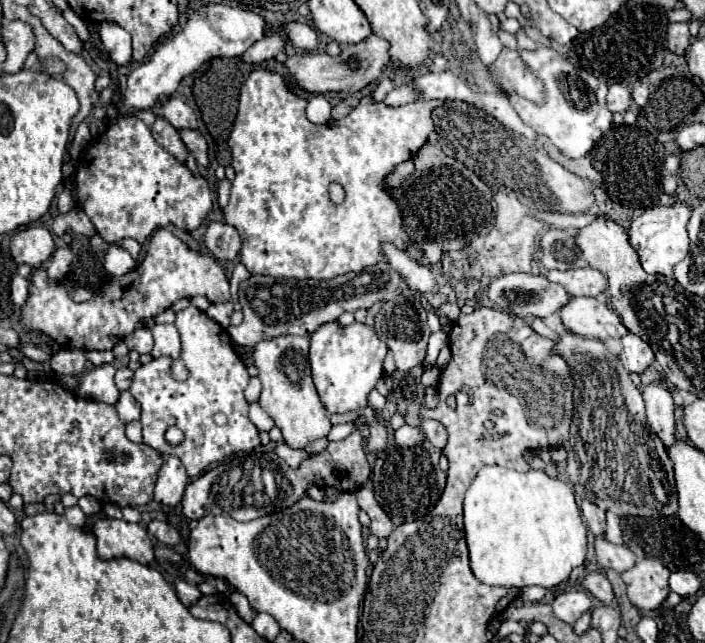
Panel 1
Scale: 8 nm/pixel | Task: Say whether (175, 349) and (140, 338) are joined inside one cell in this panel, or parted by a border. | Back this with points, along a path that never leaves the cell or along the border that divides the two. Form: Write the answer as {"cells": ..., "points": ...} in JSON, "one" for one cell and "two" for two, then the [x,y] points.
{"cells":"two","points":[[150,328],[154,337],[154,345],[151,354]]}

